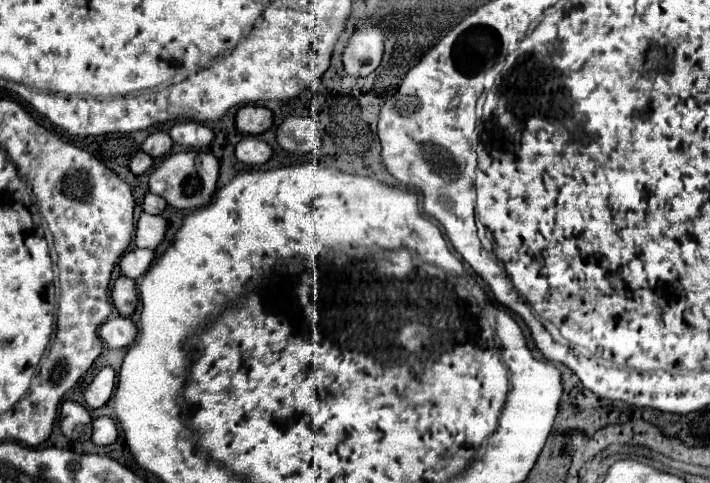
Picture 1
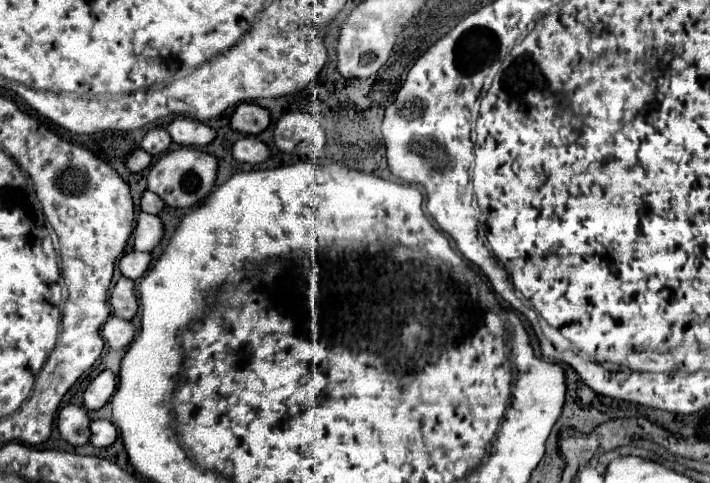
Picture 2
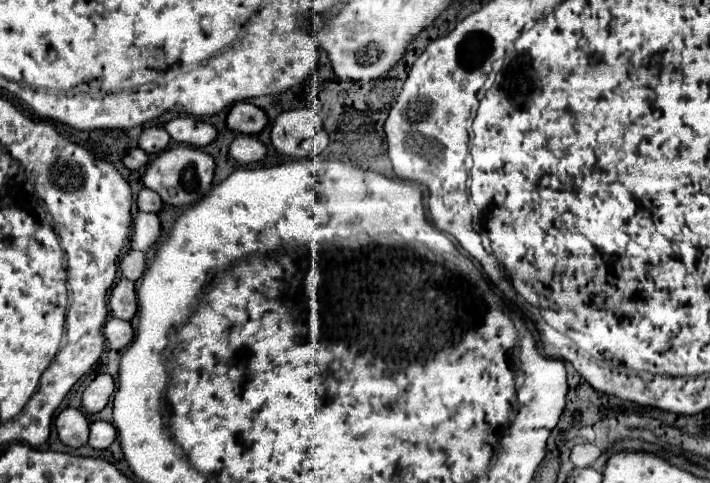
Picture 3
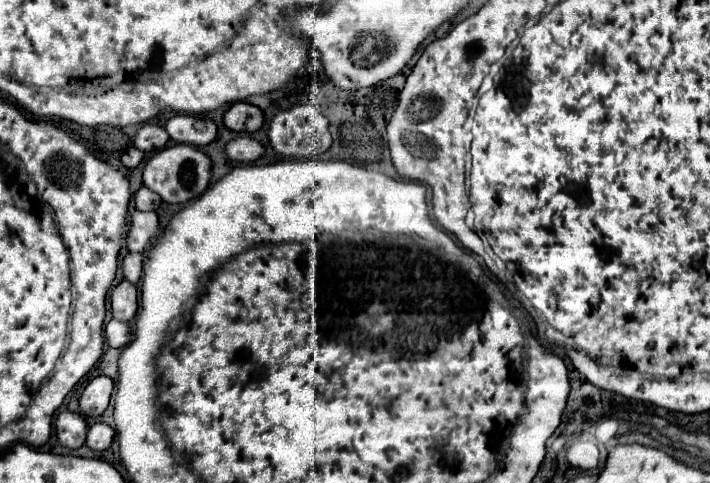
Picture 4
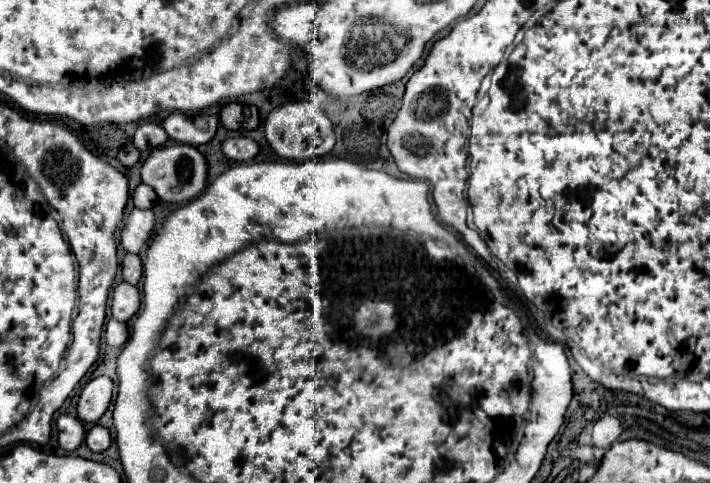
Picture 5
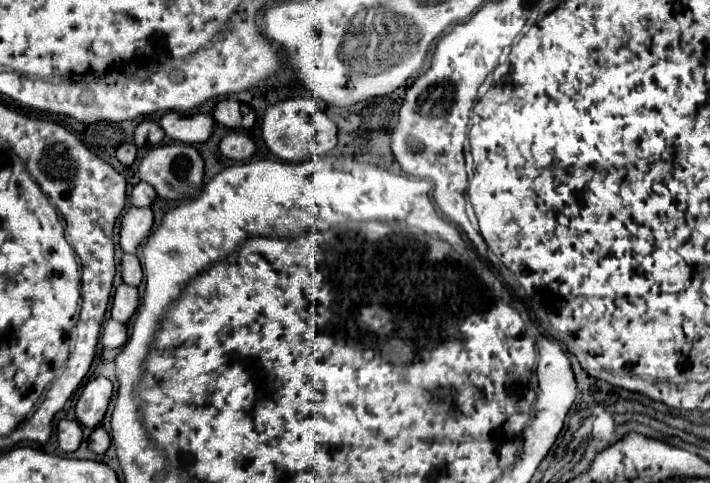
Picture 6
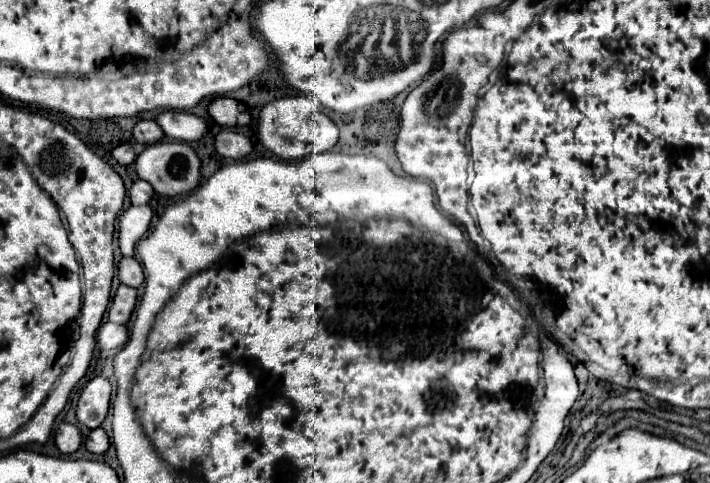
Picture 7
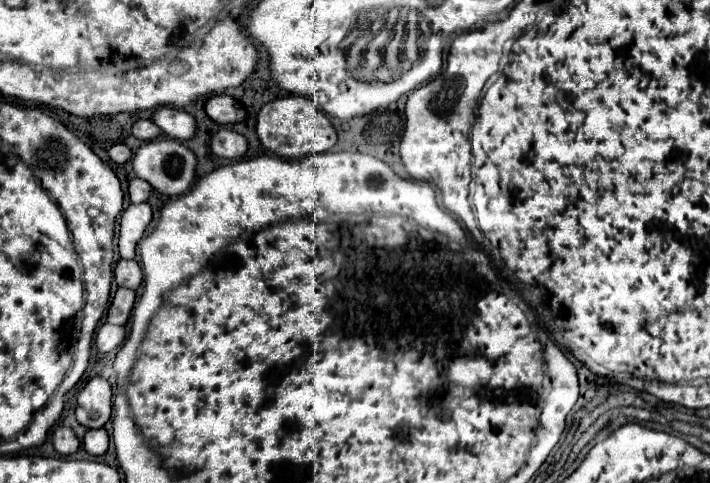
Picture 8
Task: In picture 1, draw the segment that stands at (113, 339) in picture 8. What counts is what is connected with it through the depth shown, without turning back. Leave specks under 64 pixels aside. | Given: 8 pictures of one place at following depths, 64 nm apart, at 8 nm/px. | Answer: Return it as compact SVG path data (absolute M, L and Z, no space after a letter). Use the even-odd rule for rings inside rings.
M110 316L102 326L100 326L100 338L104 340L106 346L110 348L126 348L134 342L138 330L132 324L130 318L124 316Z

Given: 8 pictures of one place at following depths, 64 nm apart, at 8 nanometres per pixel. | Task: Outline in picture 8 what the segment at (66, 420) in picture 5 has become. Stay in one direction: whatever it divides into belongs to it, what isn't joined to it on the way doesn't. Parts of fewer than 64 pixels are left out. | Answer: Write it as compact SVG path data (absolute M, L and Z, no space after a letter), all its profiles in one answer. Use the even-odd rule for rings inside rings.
M60 426L60 428L56 428L54 434L52 434L52 446L54 446L54 450L56 450L58 454L68 456L68 454L74 454L74 452L78 450L80 442L78 442L76 434L72 432L72 428Z

